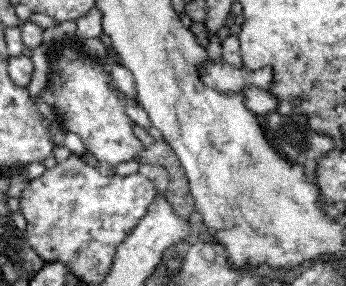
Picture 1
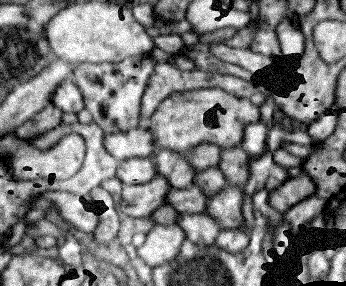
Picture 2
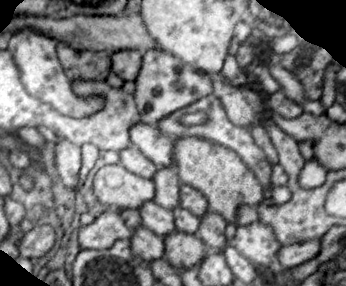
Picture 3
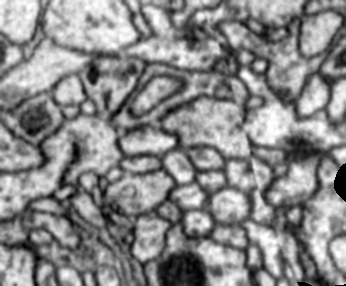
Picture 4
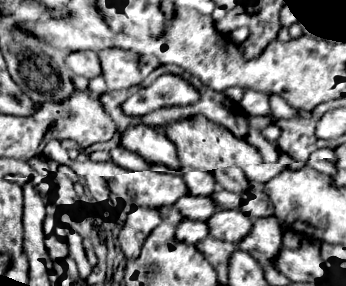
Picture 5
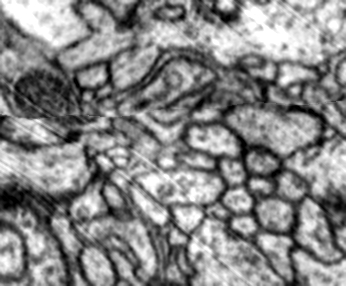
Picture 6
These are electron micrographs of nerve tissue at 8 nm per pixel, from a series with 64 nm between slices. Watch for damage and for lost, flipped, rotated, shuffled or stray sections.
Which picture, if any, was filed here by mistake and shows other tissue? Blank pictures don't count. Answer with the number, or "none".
1

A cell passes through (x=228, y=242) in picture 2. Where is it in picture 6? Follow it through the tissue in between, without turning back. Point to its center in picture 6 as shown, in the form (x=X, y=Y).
(x=276, y=247)

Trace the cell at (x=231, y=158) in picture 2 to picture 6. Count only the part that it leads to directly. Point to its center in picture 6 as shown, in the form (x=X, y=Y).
(x=288, y=186)

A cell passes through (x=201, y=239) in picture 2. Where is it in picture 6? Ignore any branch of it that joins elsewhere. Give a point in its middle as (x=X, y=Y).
(x=245, y=226)

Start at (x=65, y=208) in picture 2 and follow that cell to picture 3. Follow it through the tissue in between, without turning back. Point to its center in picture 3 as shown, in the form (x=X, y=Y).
(x=69, y=157)

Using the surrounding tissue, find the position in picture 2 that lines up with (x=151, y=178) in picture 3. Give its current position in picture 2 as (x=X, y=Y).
(x=163, y=173)

